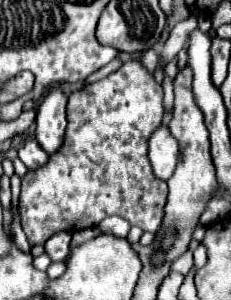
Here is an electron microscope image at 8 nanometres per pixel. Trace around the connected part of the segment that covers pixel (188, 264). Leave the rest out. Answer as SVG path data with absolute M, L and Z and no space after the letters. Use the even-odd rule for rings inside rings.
M190 250L185 252L184 255L180 255L178 259L172 261L172 271L174 273L186 275L190 269L192 269L192 252Z

